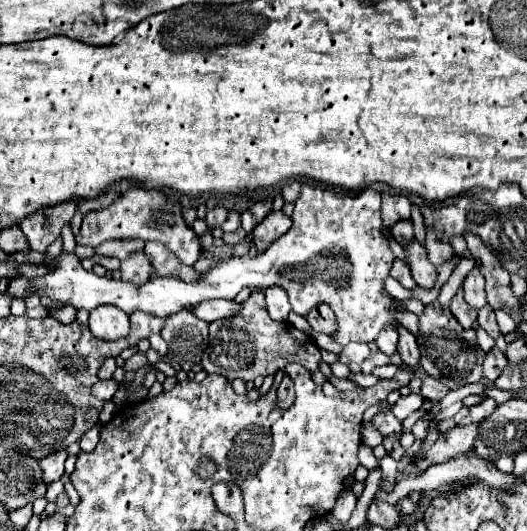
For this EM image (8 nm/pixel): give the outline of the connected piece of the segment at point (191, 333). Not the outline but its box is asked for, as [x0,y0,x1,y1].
[161,311,209,371]

